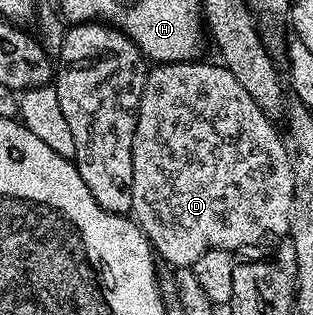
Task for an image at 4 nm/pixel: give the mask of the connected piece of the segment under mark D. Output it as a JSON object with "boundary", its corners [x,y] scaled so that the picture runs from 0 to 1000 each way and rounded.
{"boundary":[[[594,197],[588,203],[502,203],[473,219],[463,248],[463,283],[444,324],[438,352],[438,397],[431,400],[431,451],[425,454],[425,619],[422,683],[431,689],[450,727],[463,737],[476,771],[489,778],[489,797],[514,813],[534,835],[553,838],[556,854],[613,851],[617,835],[661,806],[677,787],[725,787],[760,794],[780,775],[821,775],[863,737],[872,749],[927,746],[936,721],[936,632],[942,629],[942,565],[923,479],[911,470],[901,422],[885,422],[888,397],[856,381],[815,337],[815,311],[764,273],[764,248],[738,235],[703,200],[642,203],[645,197]]]}

